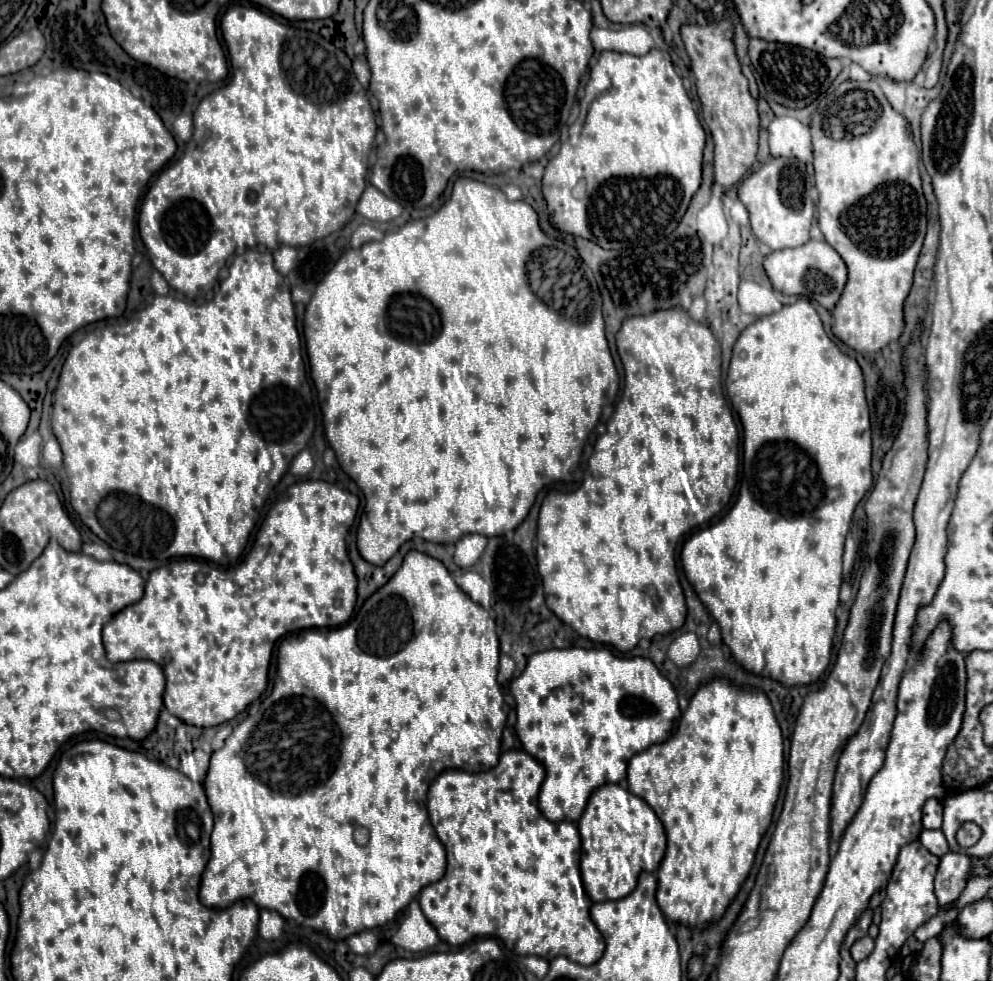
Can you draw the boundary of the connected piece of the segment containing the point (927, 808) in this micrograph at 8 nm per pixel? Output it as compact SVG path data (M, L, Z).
M937 798L927 800L923 804L923 826L925 828L941 828L941 820L943 820L943 808L941 802Z

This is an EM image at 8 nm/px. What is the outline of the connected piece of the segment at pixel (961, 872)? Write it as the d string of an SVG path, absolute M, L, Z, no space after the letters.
M947 852L939 860L937 876L935 876L935 896L939 900L939 908L951 908L961 892L965 890L967 878L971 872L971 858L967 854Z

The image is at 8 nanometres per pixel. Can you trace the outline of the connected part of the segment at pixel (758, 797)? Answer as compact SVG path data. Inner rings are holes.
M723 676L713 678L713 680L709 680L709 682L705 682L705 684L701 684L697 688L693 698L689 700L687 710L681 714L677 732L669 740L665 740L661 744L653 744L645 752L639 752L637 756L633 756L633 760L629 760L627 788L635 796L643 798L657 812L657 816L663 822L665 832L667 832L667 850L665 850L665 856L663 856L661 866L657 870L657 904L659 904L661 912L669 920L681 922L681 924L687 924L687 926L695 926L695 928L703 928L705 924L715 922L715 920L719 920L723 916L725 908L737 896L741 884L745 882L745 878L747 878L747 874L751 870L751 864L755 860L757 846L759 846L765 830L771 824L771 816L773 816L777 796L779 796L781 780L783 780L783 736L781 736L781 728L779 728L779 722L777 722L777 718L773 714L769 698L765 696L765 692L761 692L757 688L737 686L737 684L733 684L731 680L727 680Z

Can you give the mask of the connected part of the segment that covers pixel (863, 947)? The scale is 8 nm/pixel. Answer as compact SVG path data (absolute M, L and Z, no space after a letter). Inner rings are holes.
M859 938L855 940L855 944L851 946L851 958L855 962L861 962L863 958L867 958L873 952L873 938Z

